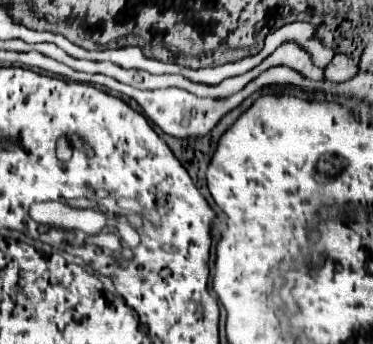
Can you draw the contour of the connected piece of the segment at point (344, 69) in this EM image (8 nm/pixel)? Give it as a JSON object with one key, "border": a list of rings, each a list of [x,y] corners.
{"border":[[[339,53],[333,57],[333,61],[327,65],[325,69],[325,77],[329,81],[347,81],[349,77],[353,77],[357,71],[357,59],[351,59],[345,53]]]}

